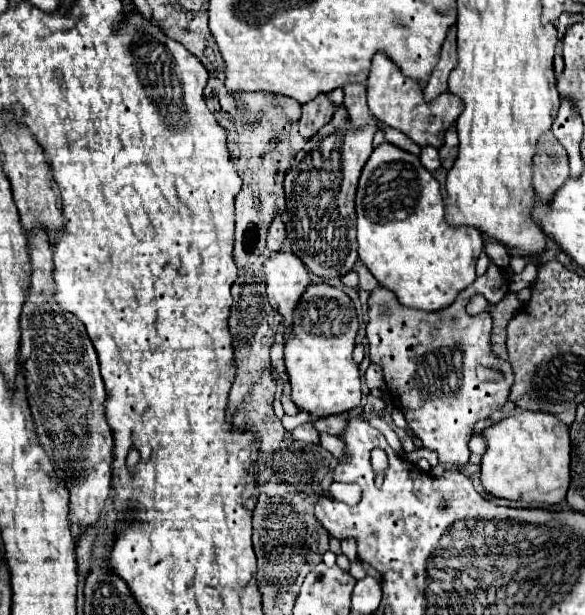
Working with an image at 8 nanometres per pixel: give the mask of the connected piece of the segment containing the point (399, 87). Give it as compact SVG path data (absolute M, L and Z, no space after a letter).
M384 52L374 54L366 88L368 88L368 108L370 108L370 112L380 122L388 124L390 128L404 132L420 148L422 146L440 148L444 144L446 128L456 122L456 118L462 114L462 108L464 108L464 102L450 92L436 96L432 102L426 102L424 96L422 96L420 82L404 76L402 70L394 64L394 60L388 58L388 54L384 54Z

